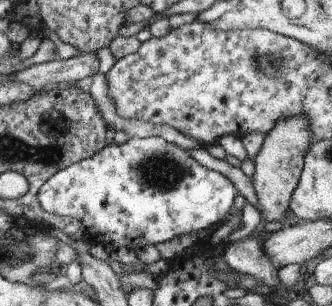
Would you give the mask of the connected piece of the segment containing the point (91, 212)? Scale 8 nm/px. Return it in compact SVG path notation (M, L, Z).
M150 136L150 137L131 137L125 143L116 145L113 142L109 145L103 146L99 152L95 152L93 156L73 163L60 171L57 171L49 180L46 180L39 188L37 192L37 202L39 206L45 212L49 214L55 214L57 216L65 216L73 219L77 219L82 224L81 231L86 236L86 240L90 245L101 244L105 248L107 253L119 248L127 248L127 250L137 250L137 248L143 248L143 246L155 246L159 242L167 242L167 240L173 240L177 236L185 236L185 234L195 234L203 228L209 228L213 226L217 220L225 218L225 215L230 214L233 209L235 194L238 194L237 189L228 178L225 178L219 172L205 168L198 162L195 162L189 156L185 154L185 150L168 142L164 136Z

